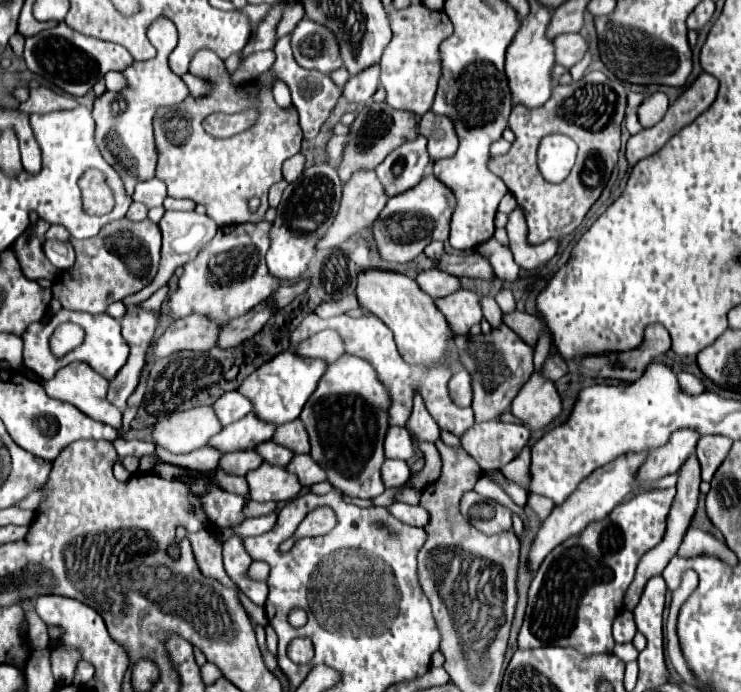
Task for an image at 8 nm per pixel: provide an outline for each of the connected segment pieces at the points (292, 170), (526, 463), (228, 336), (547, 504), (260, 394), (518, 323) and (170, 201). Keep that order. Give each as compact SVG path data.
M295 154L293 158L289 158L285 164L283 164L283 178L287 182L293 182L301 172L303 172L303 164L305 164L305 158L301 154Z
M523 448L523 452L515 460L511 460L511 464L503 466L501 472L505 478L509 478L511 482L515 482L523 490L527 490L527 486L531 482L529 466L531 466L531 454L529 454L529 448Z
M267 300L263 304L251 308L251 312L231 320L229 324L225 324L221 328L219 338L217 338L217 346L225 350L225 348L235 348L235 346L243 344L245 340L251 340L257 332L261 332L261 328L271 318L271 314L273 312L267 312Z
M529 494L527 506L529 506L529 508L533 508L533 510L539 514L539 518L541 518L541 520L545 520L545 518L551 514L555 504L551 504L551 500L547 500L547 498L543 498L543 496L537 496L537 494Z
M285 350L259 366L253 374L245 378L245 382L239 386L239 392L243 392L253 404L255 414L261 420L271 420L275 424L285 424L295 418L299 418L305 402L319 386L319 380L323 378L327 370L327 362L321 358L303 358L293 350Z
M513 312L513 314L503 316L503 318L505 318L507 326L511 326L531 348L535 348L539 334L545 328L545 324L539 316L533 316L533 314L527 314L527 312Z
M165 198L165 210L185 210L195 208L193 200L177 200L177 198Z

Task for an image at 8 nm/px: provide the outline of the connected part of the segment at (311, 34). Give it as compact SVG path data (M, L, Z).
M301 20L291 36L291 46L295 60L303 68L319 70L323 74L331 74L333 70L343 68L337 38L323 24Z

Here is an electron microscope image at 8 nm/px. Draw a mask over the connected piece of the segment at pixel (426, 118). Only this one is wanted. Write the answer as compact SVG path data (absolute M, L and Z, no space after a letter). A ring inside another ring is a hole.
M433 112L423 114L419 122L419 134L429 140L427 150L431 162L437 162L439 158L449 158L457 152L457 136L453 124L447 122L447 118L443 116L435 116Z

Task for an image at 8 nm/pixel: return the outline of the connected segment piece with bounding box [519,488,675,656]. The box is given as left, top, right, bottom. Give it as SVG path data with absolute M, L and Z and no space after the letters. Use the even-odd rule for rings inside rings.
M653 488L635 494L623 504L615 506L603 520L591 522L581 534L571 536L561 542L539 566L529 588L529 604L525 622L519 632L519 648L539 648L539 646L569 646L583 656L611 654L615 641L612 625L615 616L623 610L623 598L627 588L635 578L635 570L645 552L655 548L665 534L665 518L669 514L675 488Z

